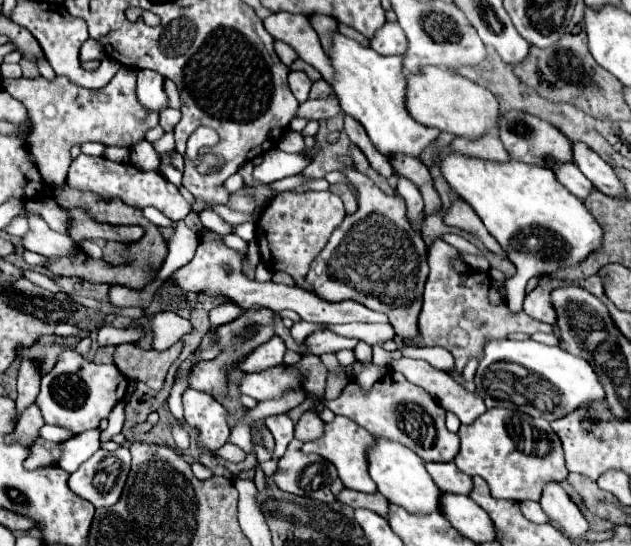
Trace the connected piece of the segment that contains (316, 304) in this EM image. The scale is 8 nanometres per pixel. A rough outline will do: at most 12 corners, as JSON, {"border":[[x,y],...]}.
{"border":[[203,234],[171,274],[243,310],[295,310],[317,324],[387,322],[355,300],[327,302],[301,288],[255,282],[219,234]]}

